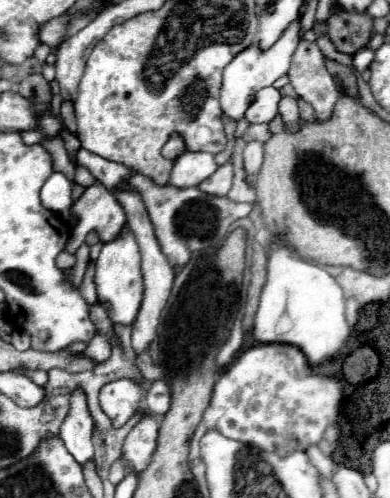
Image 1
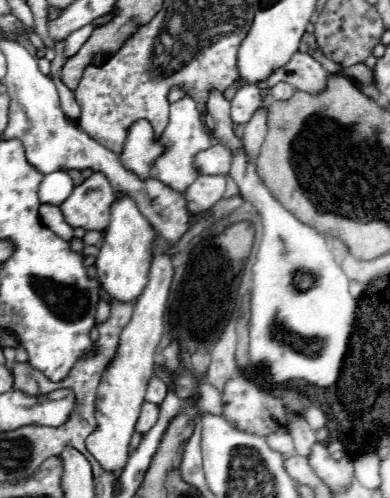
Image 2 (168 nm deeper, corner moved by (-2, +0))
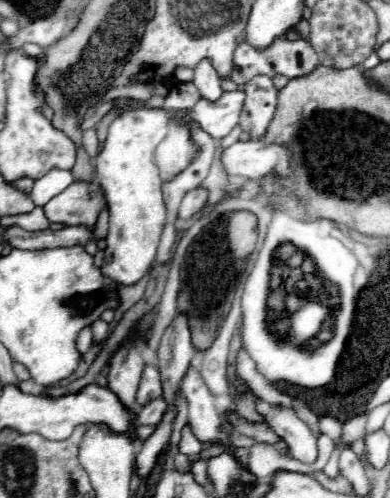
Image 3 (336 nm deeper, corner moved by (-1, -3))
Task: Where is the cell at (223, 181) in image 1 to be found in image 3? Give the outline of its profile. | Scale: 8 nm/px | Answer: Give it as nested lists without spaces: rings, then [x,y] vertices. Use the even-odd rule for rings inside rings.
[[[193,189],[193,191],[189,191],[189,193],[183,197],[183,201],[181,201],[179,217],[181,217],[181,219],[191,219],[191,217],[195,217],[195,215],[203,209],[205,201],[207,201],[207,191],[205,191],[205,189]]]

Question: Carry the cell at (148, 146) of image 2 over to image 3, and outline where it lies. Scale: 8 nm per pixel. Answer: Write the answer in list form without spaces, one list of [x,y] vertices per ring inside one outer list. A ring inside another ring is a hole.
[[[243,91],[223,93],[217,101],[199,99],[193,109],[131,109],[121,113],[107,131],[103,149],[95,155],[95,173],[109,205],[109,233],[101,271],[119,285],[137,283],[155,263],[159,237],[167,209],[161,187],[197,157],[199,147],[191,137],[191,125],[199,125],[215,139],[223,139],[237,123],[243,109]]]

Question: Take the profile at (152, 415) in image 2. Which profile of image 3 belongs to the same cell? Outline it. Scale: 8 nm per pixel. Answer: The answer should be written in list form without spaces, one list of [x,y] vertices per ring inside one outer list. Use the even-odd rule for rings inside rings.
[[[157,397],[137,413],[137,423],[139,425],[157,425],[163,419],[165,411],[167,411],[167,401],[163,397]]]

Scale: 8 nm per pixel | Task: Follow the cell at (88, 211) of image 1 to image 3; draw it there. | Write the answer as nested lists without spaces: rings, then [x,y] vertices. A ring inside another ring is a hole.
[[[73,183],[59,195],[55,195],[45,207],[45,217],[51,223],[63,225],[87,225],[93,227],[99,211],[105,207],[101,189],[95,185],[95,195],[83,187],[83,183]]]

